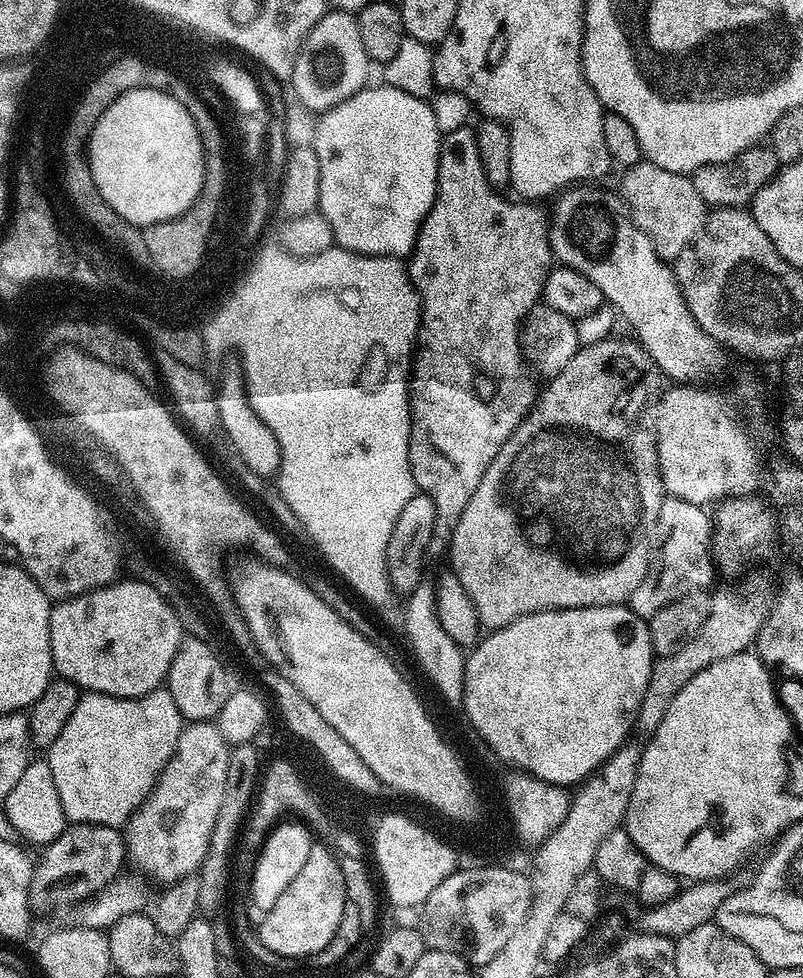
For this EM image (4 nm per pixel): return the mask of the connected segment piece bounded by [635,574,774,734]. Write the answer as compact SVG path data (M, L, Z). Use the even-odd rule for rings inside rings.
M745 575L739 582L729 583L732 584L729 588L713 591L710 614L706 614L706 622L698 626L698 634L694 634L694 638L690 638L686 646L674 650L674 654L661 656L653 663L650 682L642 698L640 712L636 715L637 733L651 734L656 731L658 722L662 722L662 717L666 714L666 706L674 702L674 694L678 694L678 690L682 690L682 686L686 686L686 682L690 682L690 678L698 674L698 670L706 670L706 666L739 652L747 652L755 645L756 635L772 608L774 584L764 576L752 575ZM740 582L741 584L736 584Z

